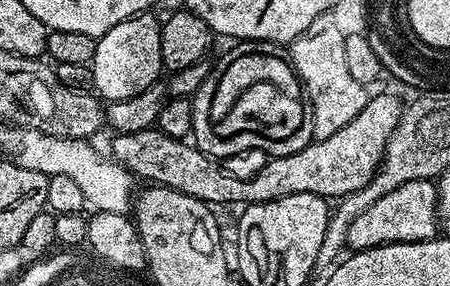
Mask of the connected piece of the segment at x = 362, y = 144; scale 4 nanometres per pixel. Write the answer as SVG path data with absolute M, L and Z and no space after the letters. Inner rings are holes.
M378 93L375 97L373 94L367 100L364 111L360 111L360 115L356 115L356 119L348 123L348 127L340 127L340 131L336 131L336 135L328 135L328 139L311 140L310 144L300 151L292 151L292 155L263 160L266 162L251 177L237 177L234 173L222 173L221 167L218 166L221 164L207 153L201 153L197 145L187 143L185 140L172 139L160 132L157 127L135 133L117 134L113 138L115 141L112 153L134 174L135 178L142 180L143 177L146 183L187 193L211 207L217 207L217 205L245 207L256 203L268 203L272 199L284 199L284 195L304 195L305 193L320 195L327 199L341 199L349 193L363 189L376 175L386 154L388 139L392 139L398 126L398 106L401 102L397 96L393 97L390 93Z

